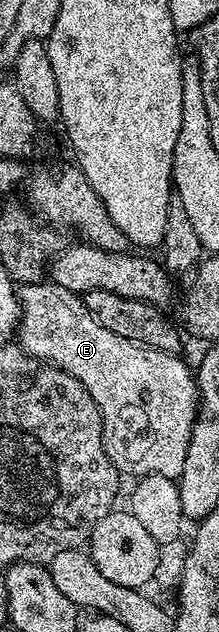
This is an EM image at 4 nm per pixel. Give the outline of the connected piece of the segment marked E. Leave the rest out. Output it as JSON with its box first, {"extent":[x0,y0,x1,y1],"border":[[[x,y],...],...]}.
{"extent":[17,281,199,480],"border":[[[44,281],[24,283],[18,288],[19,326],[17,343],[33,357],[51,363],[57,369],[77,377],[81,385],[93,397],[103,422],[103,448],[113,461],[113,465],[124,476],[160,475],[178,480],[181,469],[185,469],[185,455],[189,453],[189,441],[193,433],[195,419],[199,415],[199,385],[194,370],[187,368],[178,354],[158,351],[152,347],[142,347],[140,343],[117,337],[110,329],[105,329],[101,321],[89,313],[82,298],[76,292],[61,285]]]}

